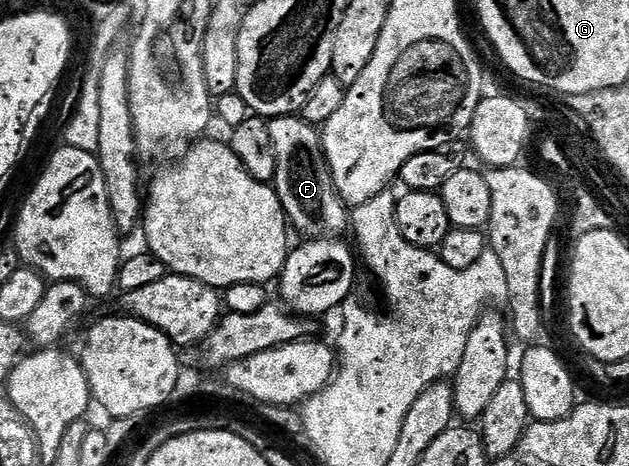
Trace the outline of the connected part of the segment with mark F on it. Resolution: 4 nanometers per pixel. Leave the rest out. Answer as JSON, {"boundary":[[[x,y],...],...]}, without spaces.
{"boundary":[[[290,115],[288,117],[272,118],[269,121],[269,130],[277,155],[275,188],[290,226],[296,232],[298,229],[299,232],[306,233],[304,236],[309,239],[340,238],[344,234],[341,232],[350,228],[351,213],[345,204],[345,200],[337,193],[337,185],[333,182],[333,170],[329,167],[318,126],[307,124],[304,116]]]}

